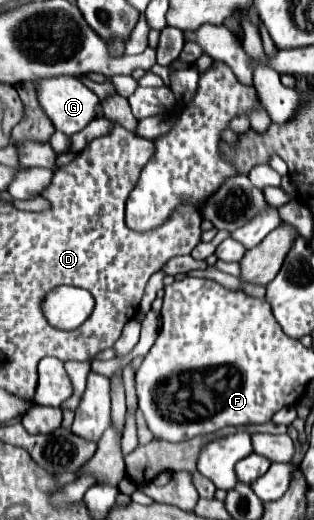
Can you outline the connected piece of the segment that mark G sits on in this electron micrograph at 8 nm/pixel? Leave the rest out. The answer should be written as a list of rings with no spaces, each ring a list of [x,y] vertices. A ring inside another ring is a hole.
[[[76,77],[38,81],[38,101],[54,127],[68,137],[82,131],[100,115],[100,99]]]

